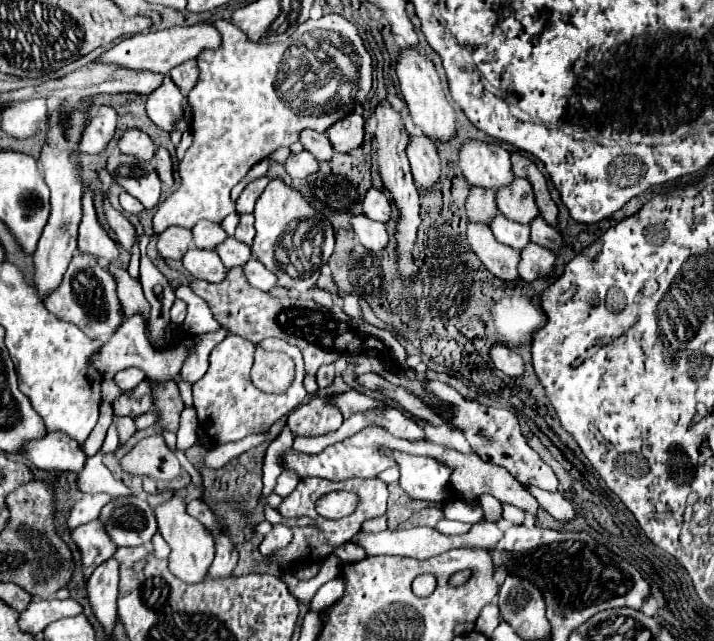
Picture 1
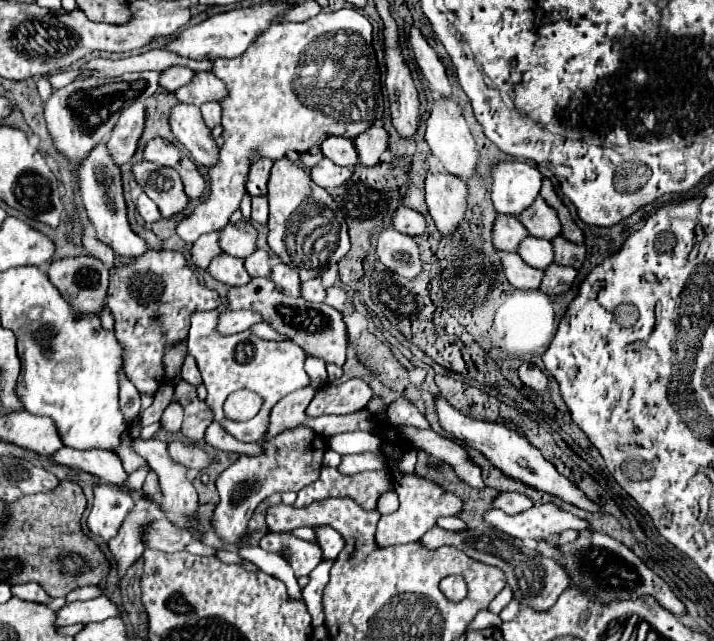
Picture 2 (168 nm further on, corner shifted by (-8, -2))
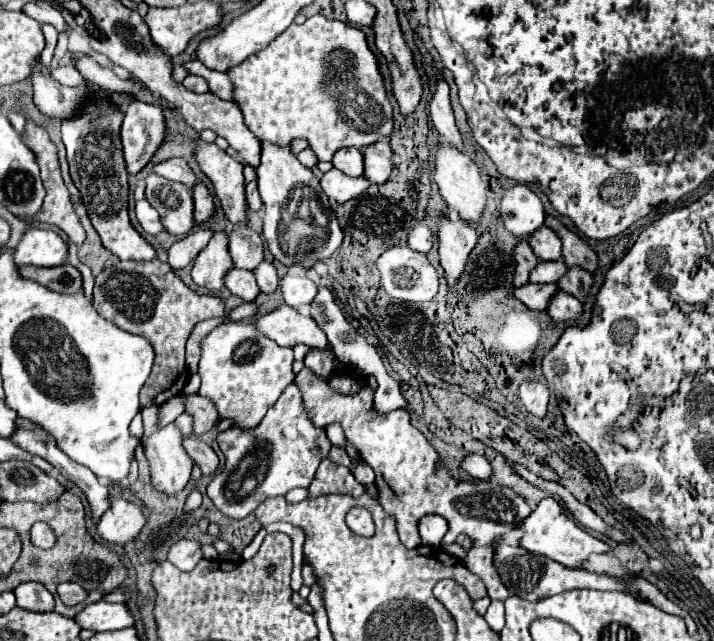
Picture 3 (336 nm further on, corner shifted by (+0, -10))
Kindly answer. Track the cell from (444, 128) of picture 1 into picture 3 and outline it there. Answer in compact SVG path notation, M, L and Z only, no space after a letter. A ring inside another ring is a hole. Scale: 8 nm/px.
M441 141L437 145L437 151L435 151L435 173L433 173L433 179L439 185L441 197L453 209L453 213L459 215L461 219L465 219L467 223L475 225L477 219L483 213L487 197L485 197L485 183L483 183L483 179L479 175L479 167L471 161L471 157L467 153L459 151L457 147Z

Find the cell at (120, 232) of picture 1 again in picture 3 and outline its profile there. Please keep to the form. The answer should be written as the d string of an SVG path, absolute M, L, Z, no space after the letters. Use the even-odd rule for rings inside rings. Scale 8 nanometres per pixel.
M119 261L113 267L103 269L95 277L93 289L95 311L115 323L119 329L145 337L155 347L155 363L149 379L141 387L141 407L161 405L171 395L181 395L189 379L185 367L185 343L193 327L205 319L223 317L225 305L215 295L197 295L191 291L179 275L163 261Z

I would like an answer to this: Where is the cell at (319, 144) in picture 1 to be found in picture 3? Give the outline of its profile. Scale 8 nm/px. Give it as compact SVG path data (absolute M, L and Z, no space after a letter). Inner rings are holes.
M343 147L341 151L337 151L331 159L333 167L343 171L349 177L361 177L363 175L363 159L361 159L361 151L355 147Z

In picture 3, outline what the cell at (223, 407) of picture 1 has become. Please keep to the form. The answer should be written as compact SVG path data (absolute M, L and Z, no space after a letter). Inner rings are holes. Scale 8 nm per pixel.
M247 319L223 321L205 339L201 339L201 361L199 361L199 371L197 371L201 377L199 395L211 399L217 407L219 419L233 421L231 427L253 431L255 427L259 427L265 411L281 397L285 387L293 383L295 373L291 365L293 365L293 351L289 347L279 347L271 339L265 339Z

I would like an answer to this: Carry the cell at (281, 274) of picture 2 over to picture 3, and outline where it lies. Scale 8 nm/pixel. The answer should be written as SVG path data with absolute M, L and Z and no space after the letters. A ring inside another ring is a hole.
M291 267L281 277L279 279L279 289L283 293L283 301L297 311L303 311L305 307L309 307L309 303L317 295L317 287L313 285L313 281L307 279L307 275L301 267Z

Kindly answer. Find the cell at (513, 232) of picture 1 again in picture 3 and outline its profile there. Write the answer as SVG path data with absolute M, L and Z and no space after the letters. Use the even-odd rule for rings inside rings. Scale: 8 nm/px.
M541 261L529 273L529 281L533 283L557 283L557 279L565 273L565 263L559 261Z

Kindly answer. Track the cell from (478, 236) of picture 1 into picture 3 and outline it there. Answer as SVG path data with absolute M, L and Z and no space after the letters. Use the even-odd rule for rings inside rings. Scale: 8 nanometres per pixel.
M525 283L523 287L515 287L513 295L523 301L533 311L545 311L549 305L549 295L557 291L557 285L553 283Z

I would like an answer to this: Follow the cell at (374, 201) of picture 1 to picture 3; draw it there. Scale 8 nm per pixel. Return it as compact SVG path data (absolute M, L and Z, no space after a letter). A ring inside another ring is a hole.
M415 225L409 235L407 235L407 245L413 249L413 251L419 251L419 253L427 253L433 245L433 233L429 227L425 225Z

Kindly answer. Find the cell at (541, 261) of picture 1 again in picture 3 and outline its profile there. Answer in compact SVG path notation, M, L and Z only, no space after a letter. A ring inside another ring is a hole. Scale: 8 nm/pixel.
M557 289L551 299L549 299L549 307L547 313L555 319L555 321L567 321L567 319L577 319L581 315L581 301L577 297L573 297L571 293Z

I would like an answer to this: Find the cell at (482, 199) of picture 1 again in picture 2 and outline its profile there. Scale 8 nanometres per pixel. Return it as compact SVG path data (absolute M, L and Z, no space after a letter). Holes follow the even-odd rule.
M499 215L495 219L493 227L493 243L499 251L517 253L517 247L521 245L521 239L525 239L529 233L525 231L523 223L519 219L513 219L509 215Z

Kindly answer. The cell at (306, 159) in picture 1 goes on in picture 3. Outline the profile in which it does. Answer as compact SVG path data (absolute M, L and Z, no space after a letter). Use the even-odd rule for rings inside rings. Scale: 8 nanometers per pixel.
M331 169L321 177L321 189L331 201L345 203L357 195L363 195L371 183L365 177L347 177L345 173Z

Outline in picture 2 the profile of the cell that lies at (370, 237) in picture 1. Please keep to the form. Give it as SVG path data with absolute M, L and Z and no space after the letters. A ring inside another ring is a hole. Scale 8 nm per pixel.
M387 229L379 235L377 257L389 271L405 279L417 279L423 271L417 239L395 229Z

